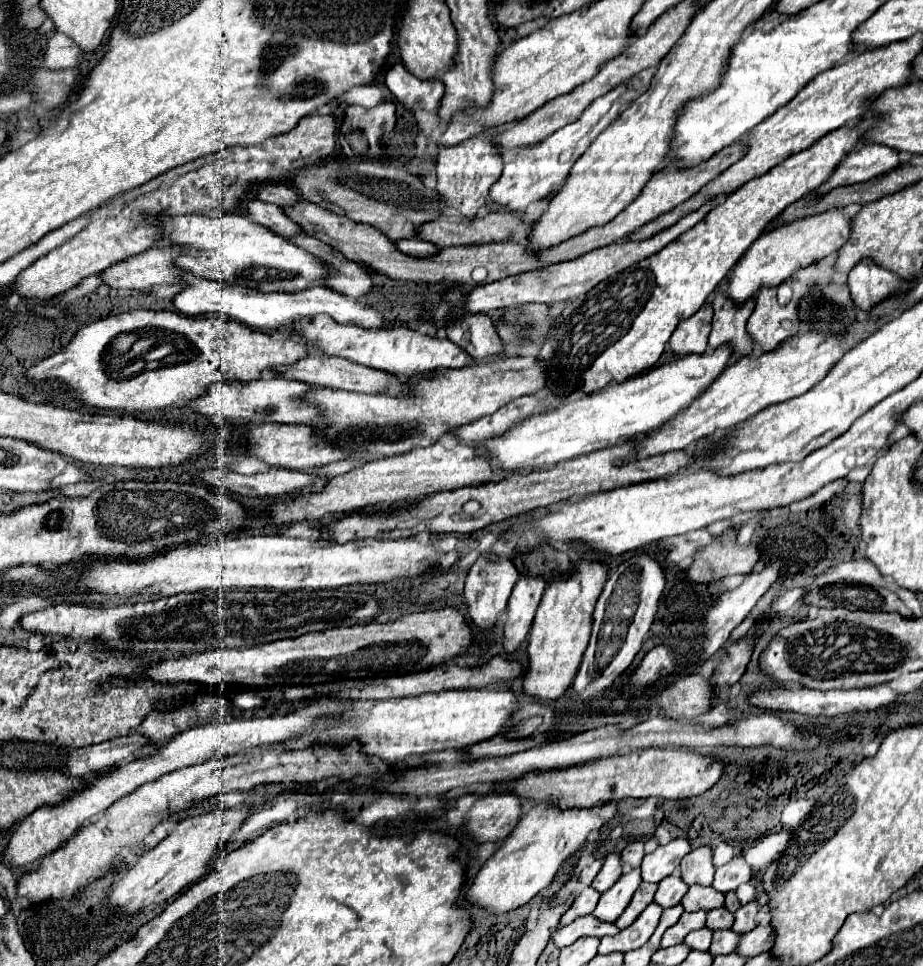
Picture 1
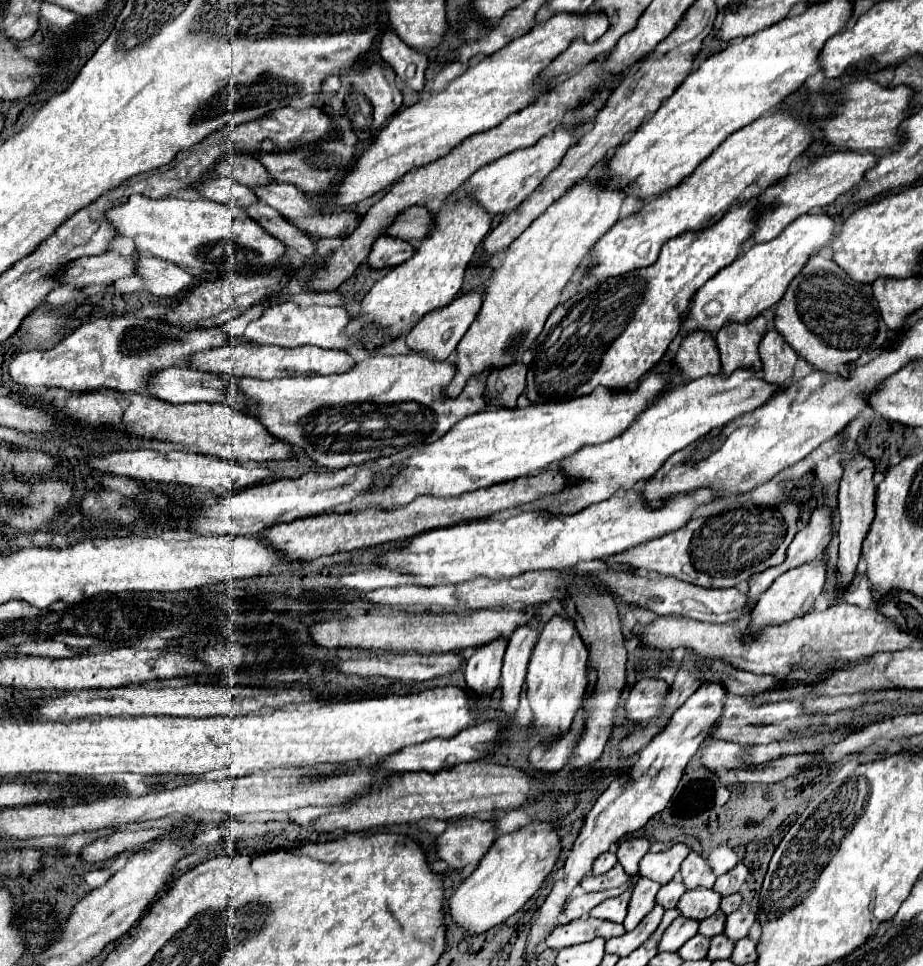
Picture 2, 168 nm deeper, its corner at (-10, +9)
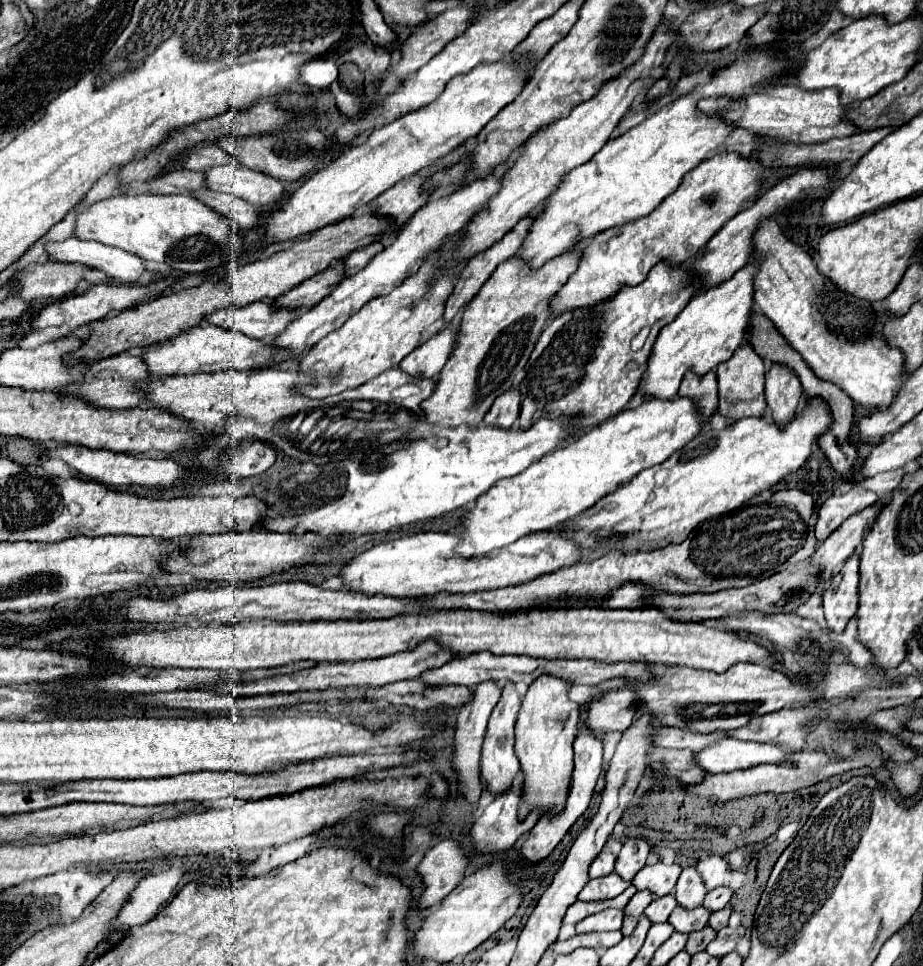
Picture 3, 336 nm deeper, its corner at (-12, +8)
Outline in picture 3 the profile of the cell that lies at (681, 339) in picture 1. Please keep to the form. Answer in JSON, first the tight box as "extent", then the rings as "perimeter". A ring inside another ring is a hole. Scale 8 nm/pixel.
{"extent":[679,372,717,418],"perimeter":[[[687,372],[681,388],[679,388],[679,396],[687,396],[695,402],[695,406],[699,408],[699,414],[703,418],[711,418],[717,412],[717,376],[715,372],[705,374],[703,378],[695,376],[693,372]]]}

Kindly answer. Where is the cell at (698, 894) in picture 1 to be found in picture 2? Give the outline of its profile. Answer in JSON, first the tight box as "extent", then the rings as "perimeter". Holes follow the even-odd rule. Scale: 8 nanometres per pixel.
{"extent":[677,889,721,921],"perimeter":[[[691,889],[681,897],[677,907],[681,909],[681,915],[701,921],[713,915],[719,909],[719,903],[721,895],[715,889]]]}

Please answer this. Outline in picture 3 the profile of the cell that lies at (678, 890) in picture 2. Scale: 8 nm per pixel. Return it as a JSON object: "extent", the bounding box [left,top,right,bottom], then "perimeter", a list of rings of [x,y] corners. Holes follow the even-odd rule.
{"extent":[645,894,677,924],"perimeter":[[[669,894],[669,896],[663,896],[663,898],[655,898],[647,908],[645,908],[645,916],[651,920],[651,924],[657,924],[657,922],[667,922],[669,914],[675,910],[677,902],[675,898]]]}

